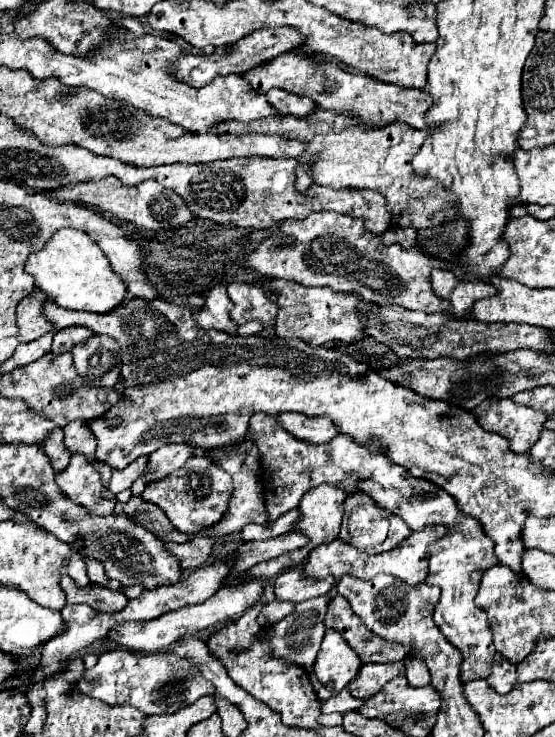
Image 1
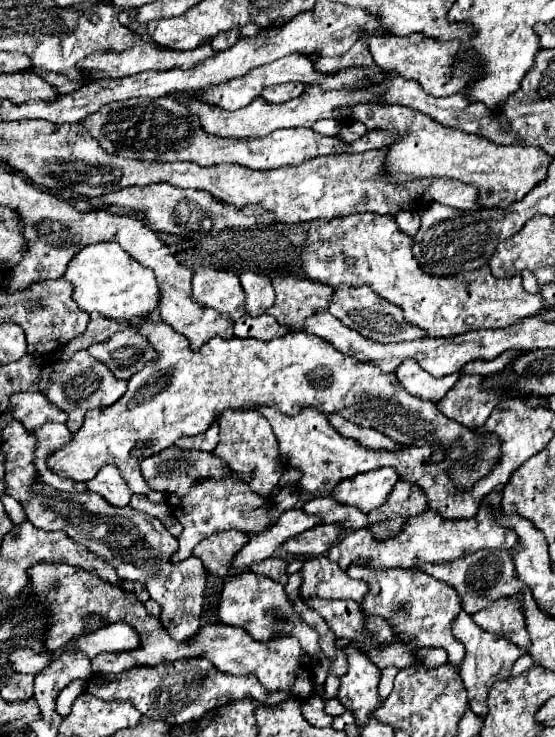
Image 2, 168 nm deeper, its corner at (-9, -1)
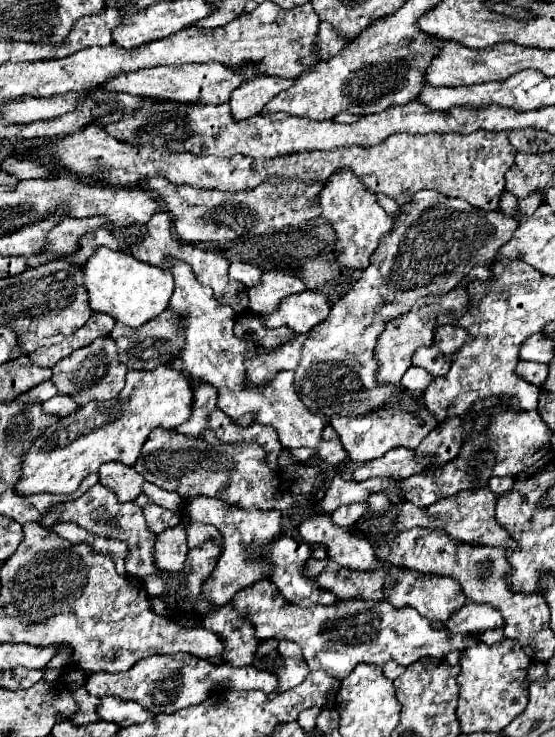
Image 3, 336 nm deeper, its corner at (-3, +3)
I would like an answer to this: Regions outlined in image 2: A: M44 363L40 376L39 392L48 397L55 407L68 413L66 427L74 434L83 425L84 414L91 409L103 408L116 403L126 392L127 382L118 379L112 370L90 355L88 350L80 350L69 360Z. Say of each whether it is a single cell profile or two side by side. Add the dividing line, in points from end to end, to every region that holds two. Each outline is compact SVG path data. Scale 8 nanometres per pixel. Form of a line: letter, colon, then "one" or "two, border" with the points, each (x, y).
A: one

